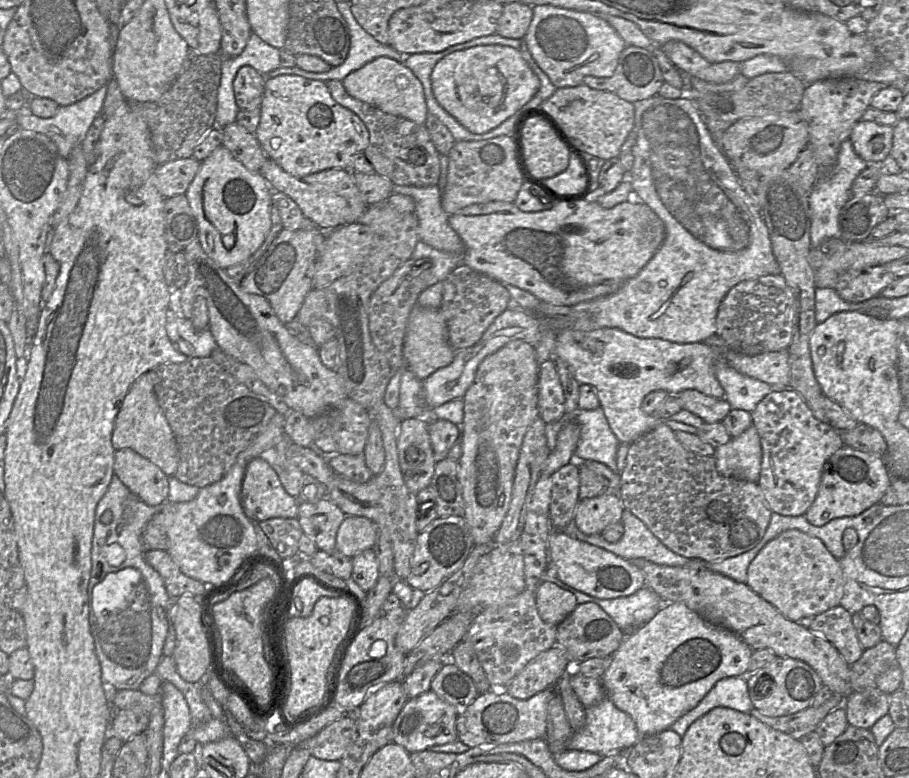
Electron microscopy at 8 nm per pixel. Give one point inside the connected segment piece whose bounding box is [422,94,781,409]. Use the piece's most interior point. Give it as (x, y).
(716, 237)

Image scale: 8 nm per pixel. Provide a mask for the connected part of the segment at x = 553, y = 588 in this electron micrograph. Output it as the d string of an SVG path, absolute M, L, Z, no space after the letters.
M540 582L536 589L536 606L540 618L547 624L557 626L576 607L575 596L550 582Z

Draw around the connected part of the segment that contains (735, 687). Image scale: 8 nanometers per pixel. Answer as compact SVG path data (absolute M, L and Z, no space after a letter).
M727 677L719 680L696 707L676 720L669 729L682 738L693 722L716 707L750 713L754 706L748 694L746 677Z

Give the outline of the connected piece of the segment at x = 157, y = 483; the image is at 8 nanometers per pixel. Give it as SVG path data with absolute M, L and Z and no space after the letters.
M130 448L115 451L114 475L148 506L159 505L168 499L168 476Z

